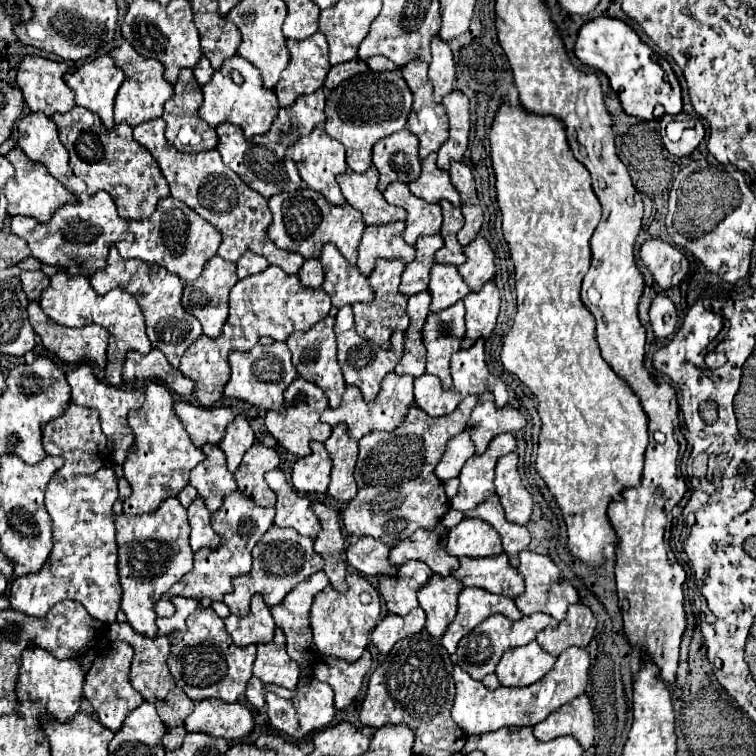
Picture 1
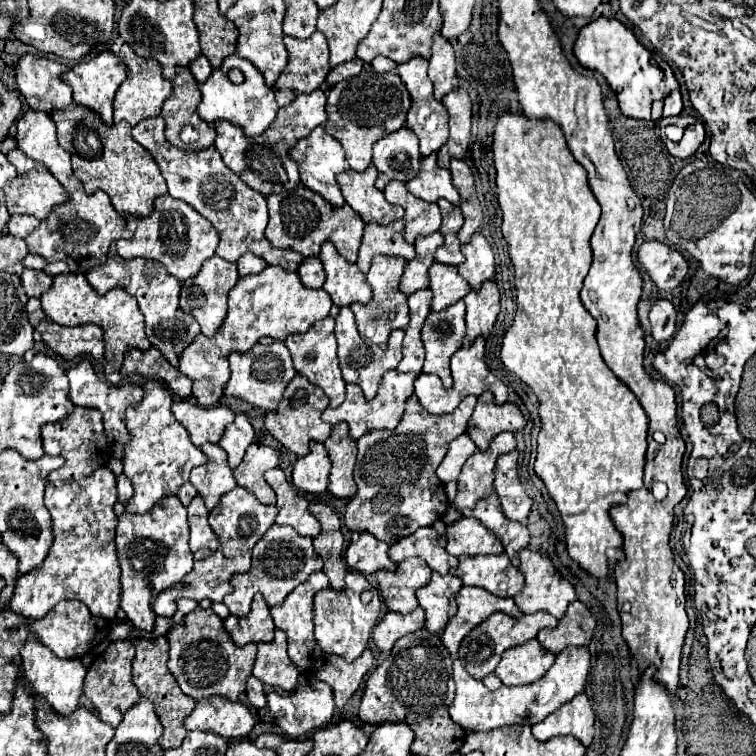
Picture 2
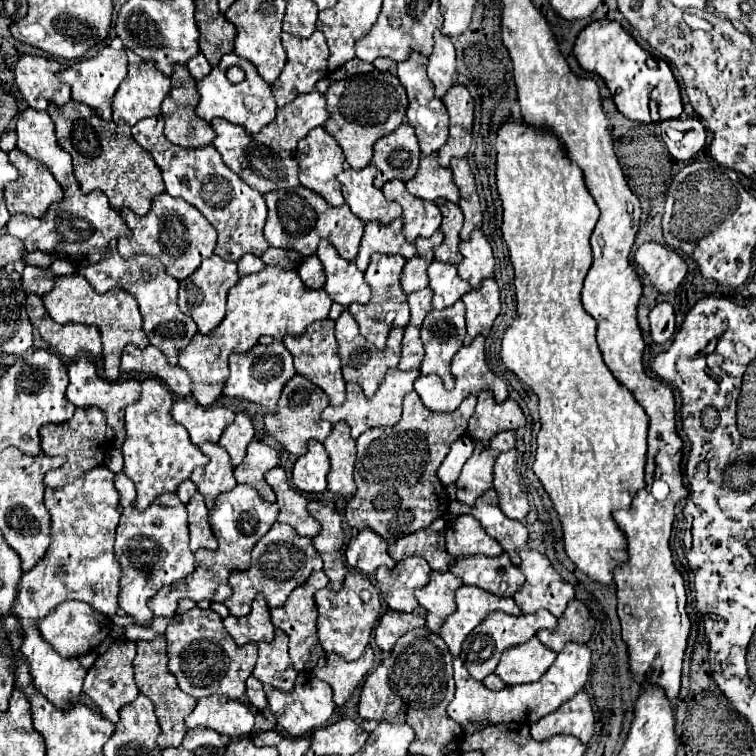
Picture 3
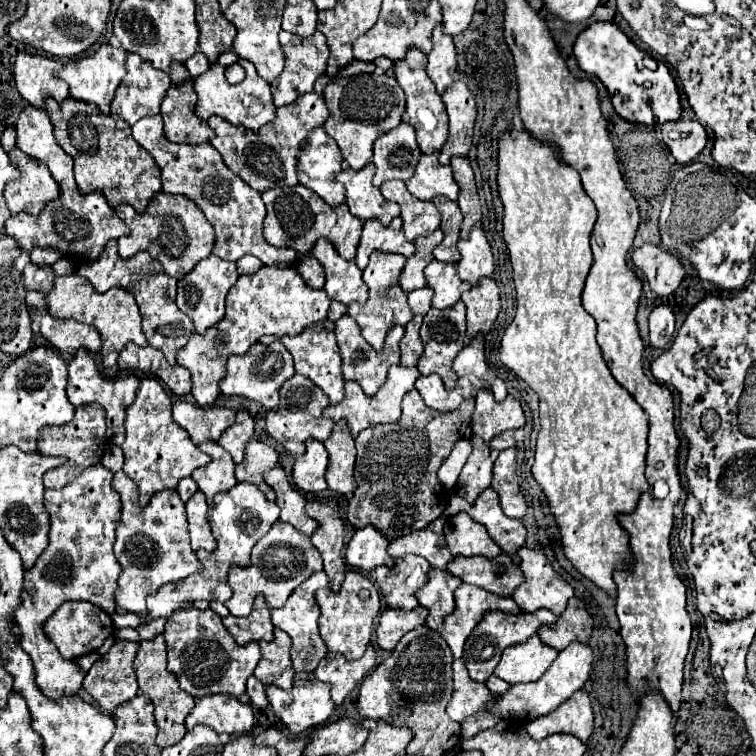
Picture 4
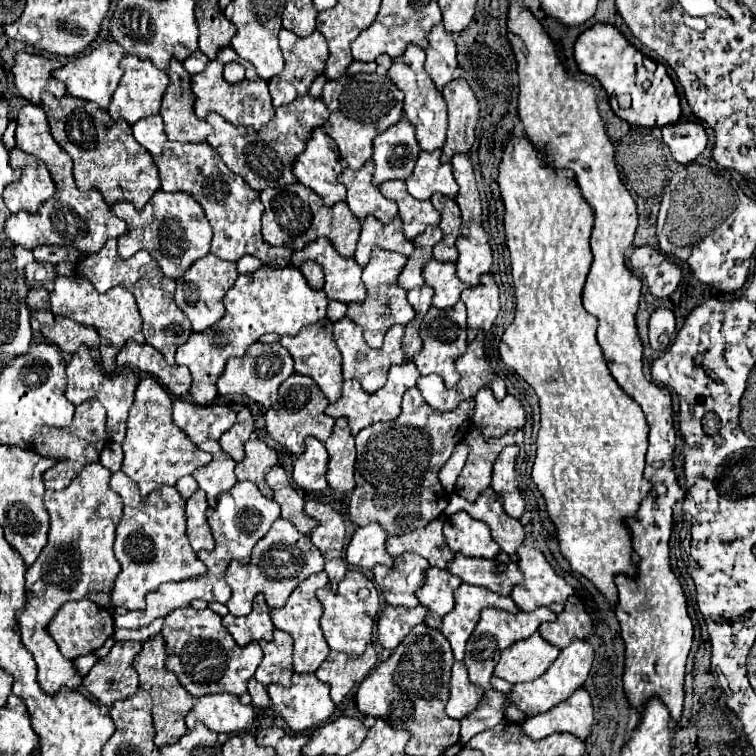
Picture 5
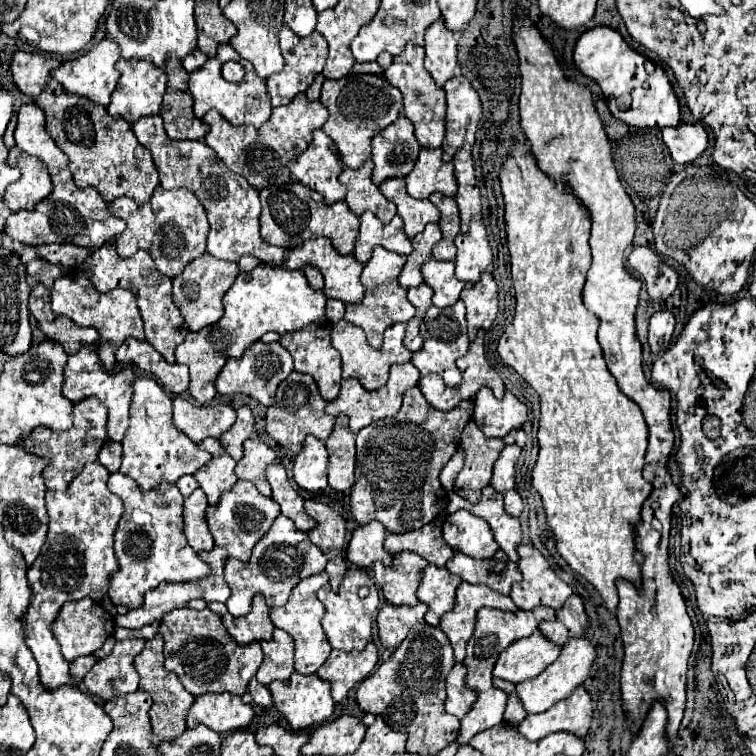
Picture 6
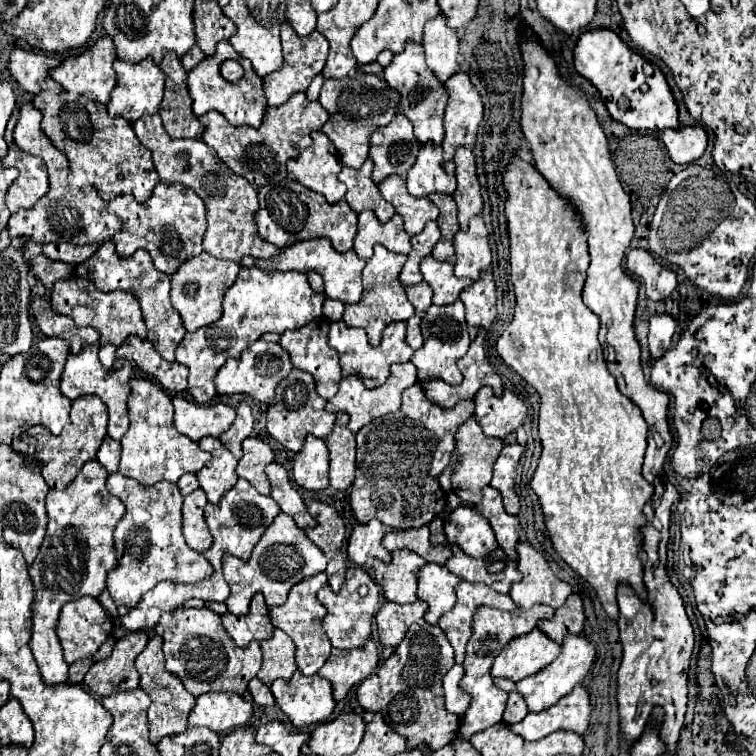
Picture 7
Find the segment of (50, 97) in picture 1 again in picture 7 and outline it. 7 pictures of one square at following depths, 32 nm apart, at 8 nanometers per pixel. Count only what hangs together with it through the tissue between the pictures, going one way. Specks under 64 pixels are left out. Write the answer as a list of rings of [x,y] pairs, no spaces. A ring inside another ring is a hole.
[[[14,48],[10,54],[10,74],[14,76],[14,80],[32,94],[38,94],[46,88],[52,88],[48,82],[48,70],[58,66],[60,58],[58,56],[50,56],[50,54],[36,54],[32,50],[22,50],[22,48]]]

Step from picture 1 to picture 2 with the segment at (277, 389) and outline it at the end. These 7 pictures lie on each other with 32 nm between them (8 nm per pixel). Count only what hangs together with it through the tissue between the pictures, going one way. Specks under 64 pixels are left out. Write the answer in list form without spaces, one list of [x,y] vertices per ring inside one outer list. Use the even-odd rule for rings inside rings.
[[[274,342],[270,346],[256,344],[250,352],[244,352],[244,354],[232,352],[232,356],[228,356],[228,360],[230,360],[232,376],[224,388],[224,396],[242,398],[264,410],[276,410],[286,384],[296,376],[290,352],[284,342]]]

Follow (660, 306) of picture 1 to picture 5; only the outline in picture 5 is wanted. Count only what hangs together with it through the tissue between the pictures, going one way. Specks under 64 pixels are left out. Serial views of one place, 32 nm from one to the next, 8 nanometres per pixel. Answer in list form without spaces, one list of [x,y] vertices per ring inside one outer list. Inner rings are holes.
[[[658,308],[652,316],[650,316],[650,346],[656,352],[664,352],[670,346],[672,334],[676,330],[675,316],[666,310],[666,308]]]

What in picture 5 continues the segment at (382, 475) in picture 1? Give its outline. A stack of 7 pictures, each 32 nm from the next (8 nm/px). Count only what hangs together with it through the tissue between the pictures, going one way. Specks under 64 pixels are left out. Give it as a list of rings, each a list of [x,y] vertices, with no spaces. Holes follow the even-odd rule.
[[[410,388],[396,420],[360,430],[356,434],[356,488],[350,496],[350,520],[358,526],[376,520],[388,534],[404,534],[438,518],[448,506],[438,472],[466,434],[472,410],[474,402],[464,402],[450,412],[438,412],[426,404],[418,388]]]

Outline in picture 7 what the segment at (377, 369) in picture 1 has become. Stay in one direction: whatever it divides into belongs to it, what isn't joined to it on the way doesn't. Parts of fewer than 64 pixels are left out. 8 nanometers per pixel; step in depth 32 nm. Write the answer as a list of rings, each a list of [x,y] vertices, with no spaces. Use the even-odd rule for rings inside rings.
[[[342,320],[332,322],[330,324],[330,332],[328,332],[328,344],[338,350],[340,354],[340,366],[342,366],[342,376],[354,374],[358,376],[368,388],[376,388],[382,386],[388,380],[390,374],[390,366],[394,362],[408,362],[414,354],[414,350],[408,346],[406,342],[406,322],[394,322],[388,324],[384,334],[382,334],[382,342],[380,346],[372,346],[368,342],[368,336],[364,330],[360,328],[350,328],[346,326]]]

